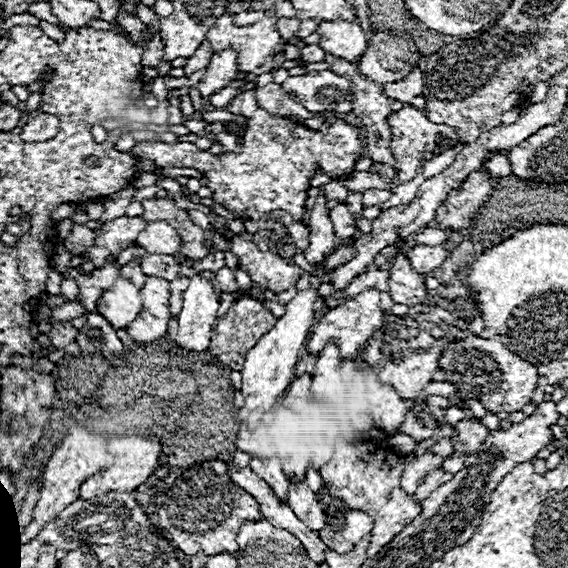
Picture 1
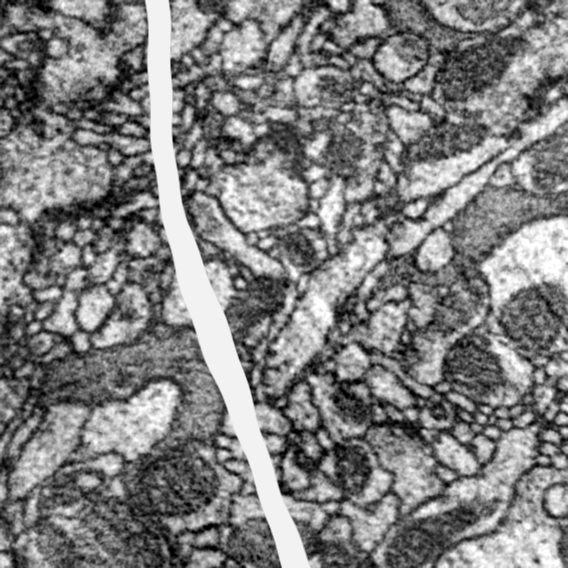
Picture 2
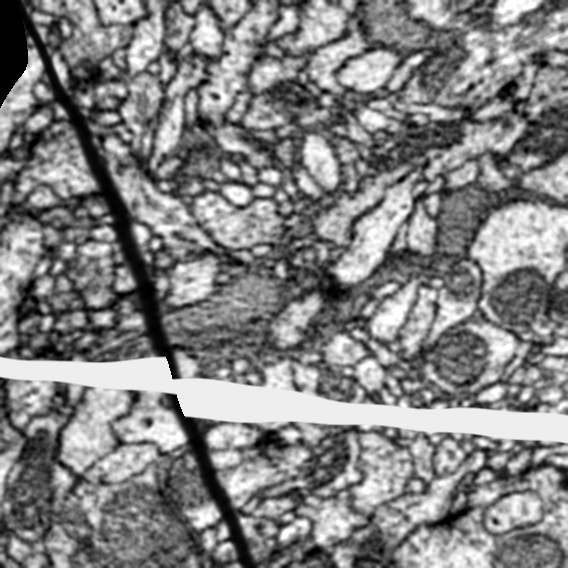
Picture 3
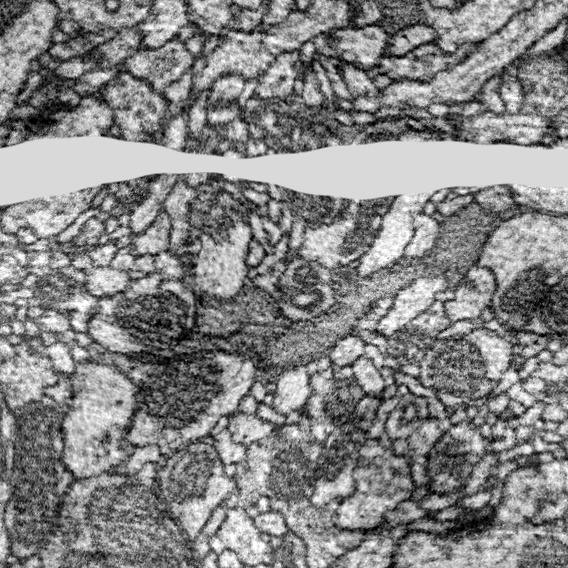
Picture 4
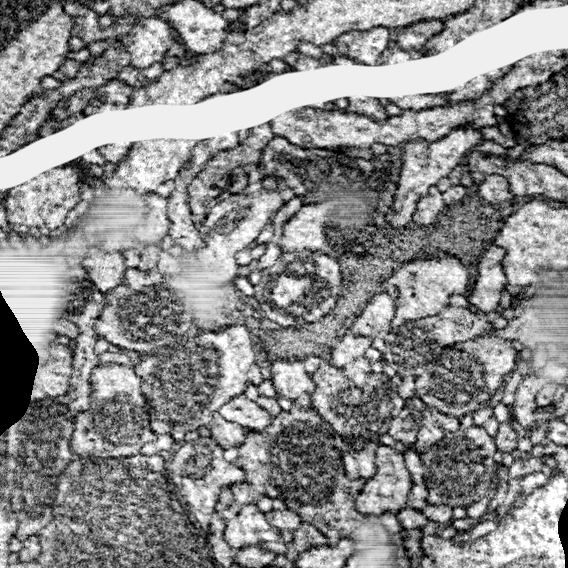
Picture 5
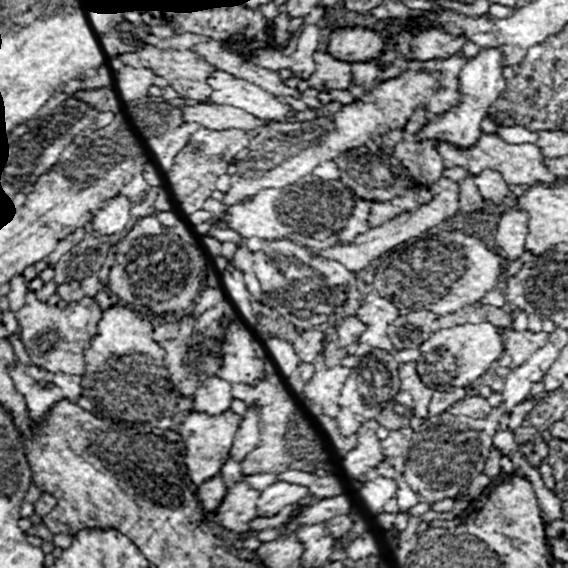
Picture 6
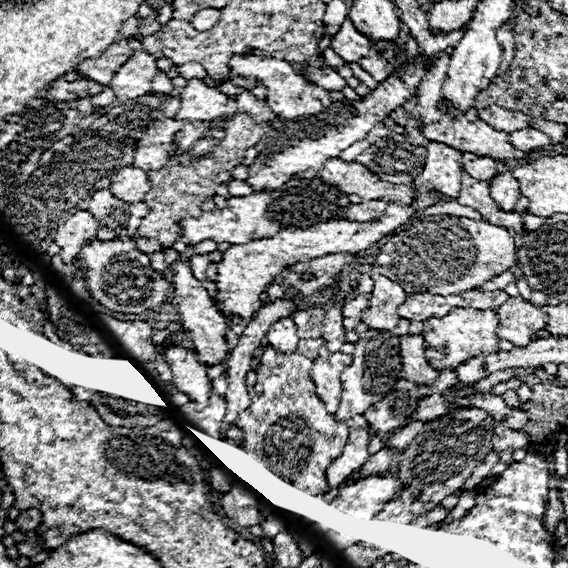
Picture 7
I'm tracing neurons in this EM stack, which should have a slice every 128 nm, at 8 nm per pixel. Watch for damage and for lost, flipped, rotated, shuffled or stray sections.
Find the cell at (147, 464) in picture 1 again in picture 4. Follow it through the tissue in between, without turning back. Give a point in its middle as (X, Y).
(183, 402)

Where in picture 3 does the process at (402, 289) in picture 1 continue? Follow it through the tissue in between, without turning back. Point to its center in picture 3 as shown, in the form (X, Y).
(421, 317)

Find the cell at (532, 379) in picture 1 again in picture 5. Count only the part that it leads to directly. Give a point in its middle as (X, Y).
(460, 379)

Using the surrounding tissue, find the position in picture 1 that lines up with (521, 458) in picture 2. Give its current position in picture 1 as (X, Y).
(498, 459)

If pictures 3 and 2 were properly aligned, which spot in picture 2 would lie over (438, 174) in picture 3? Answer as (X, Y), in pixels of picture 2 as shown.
(458, 174)

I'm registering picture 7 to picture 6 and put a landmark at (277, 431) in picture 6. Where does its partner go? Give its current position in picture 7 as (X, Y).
(250, 446)

